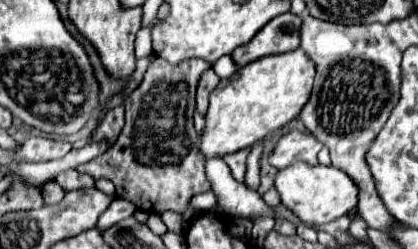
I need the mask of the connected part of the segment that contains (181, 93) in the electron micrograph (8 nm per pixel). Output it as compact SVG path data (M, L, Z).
M156 57L146 69L142 83L124 101L126 125L118 141L108 153L82 163L76 169L94 179L112 181L116 185L116 197L128 199L146 213L162 213L170 209L182 213L190 221L196 211L188 207L188 199L210 189L204 173L204 157L198 151L200 137L192 123L196 83L200 73L208 67L210 63L204 59L186 59L172 65L166 59Z

